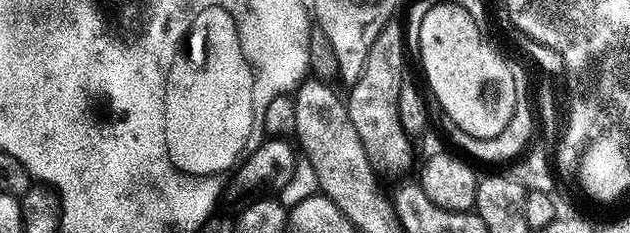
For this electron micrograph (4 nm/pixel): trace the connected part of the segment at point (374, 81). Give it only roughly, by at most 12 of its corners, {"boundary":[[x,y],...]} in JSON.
{"boundary":[[404,23],[377,32],[345,98],[368,159],[409,169],[413,140],[399,97],[409,51]]}

